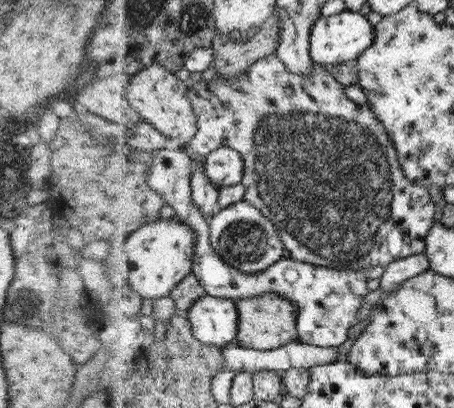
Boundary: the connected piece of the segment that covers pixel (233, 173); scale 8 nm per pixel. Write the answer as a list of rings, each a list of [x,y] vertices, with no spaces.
[[[223,146],[206,156],[206,174],[221,188],[240,184],[246,176],[246,158],[238,149]]]

